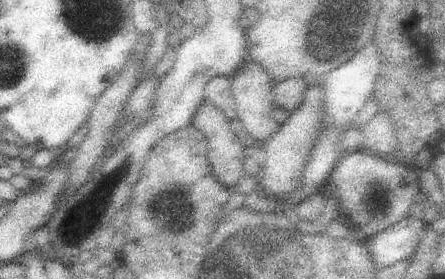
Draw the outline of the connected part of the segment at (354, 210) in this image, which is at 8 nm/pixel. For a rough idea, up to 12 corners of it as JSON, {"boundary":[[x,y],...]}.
{"boundary":[[359,149],[330,172],[331,204],[369,239],[409,215],[413,164]]}

